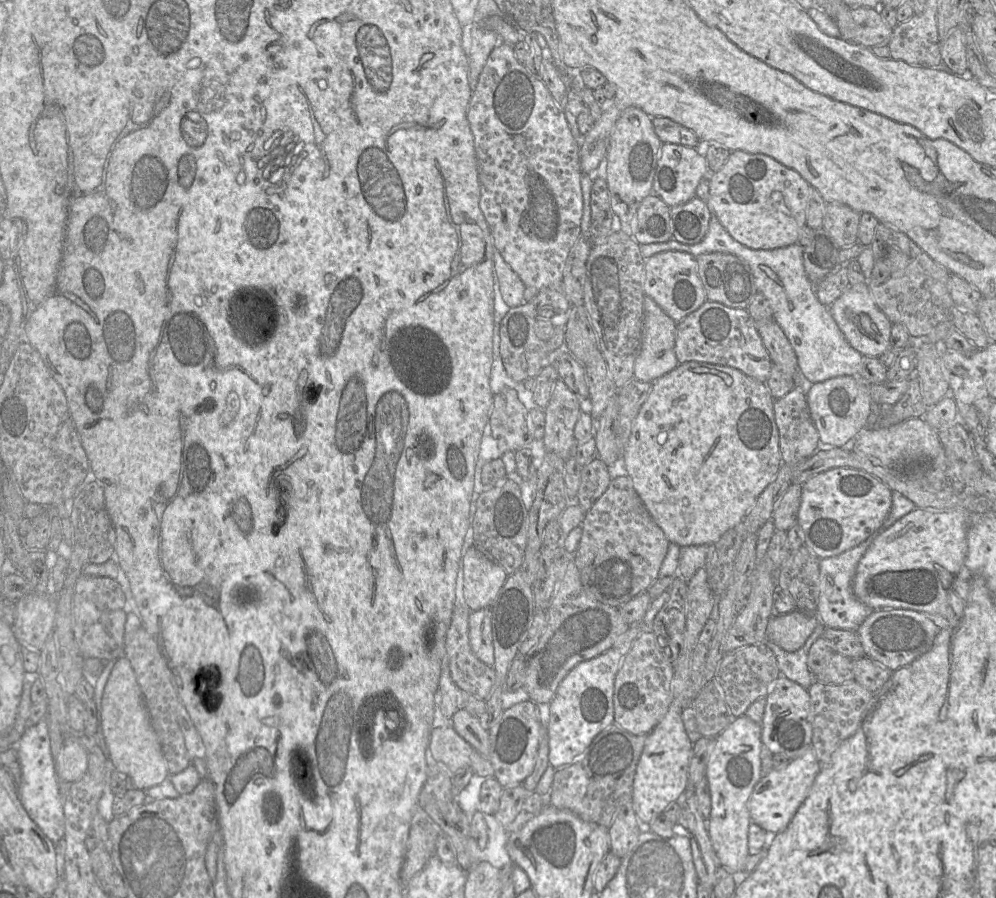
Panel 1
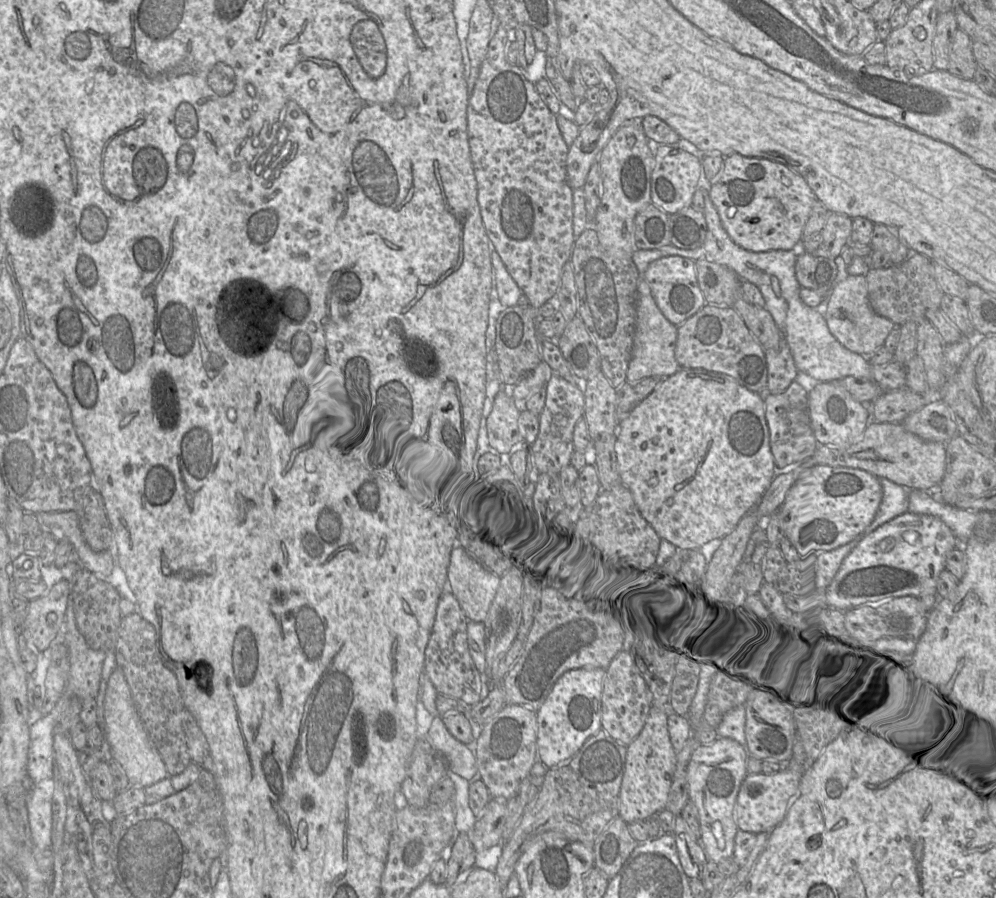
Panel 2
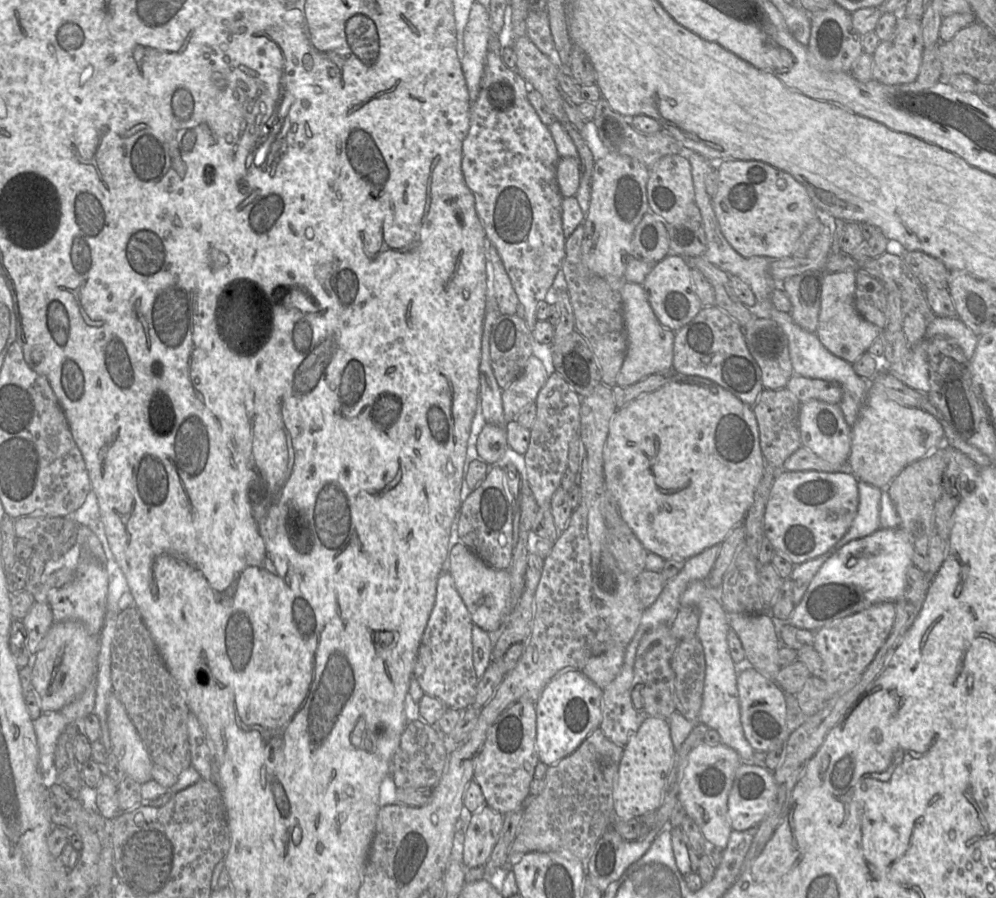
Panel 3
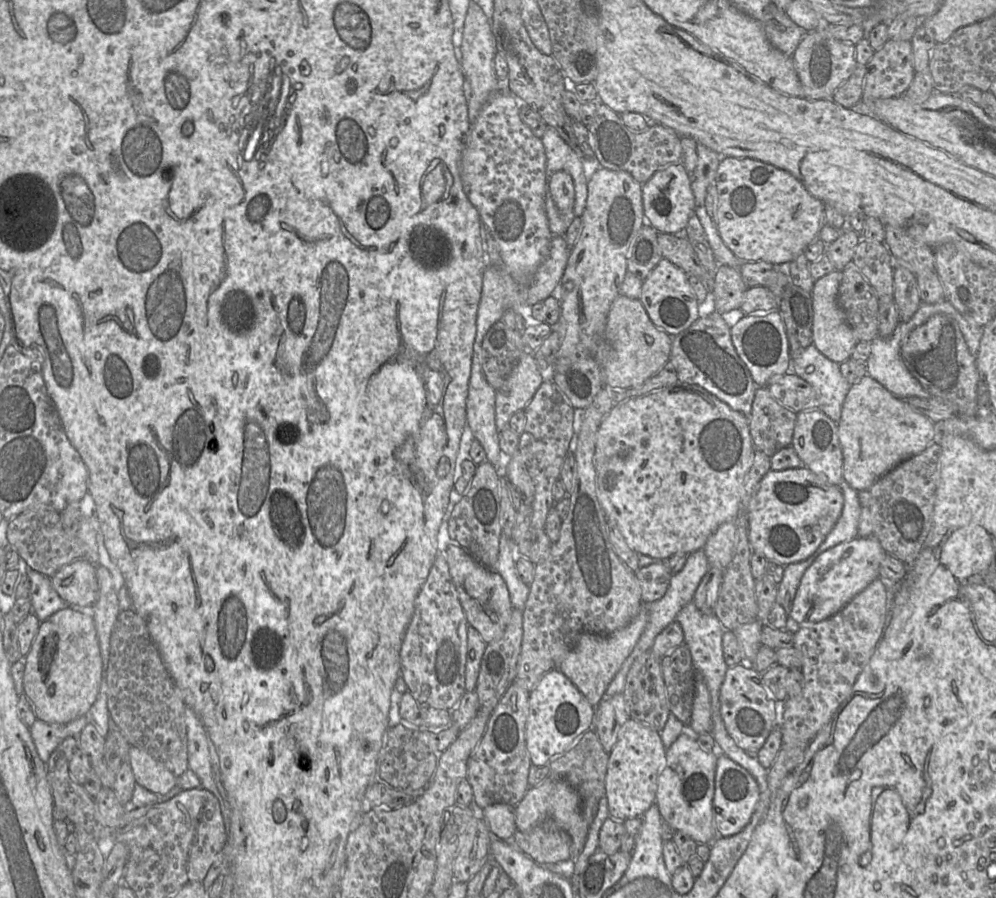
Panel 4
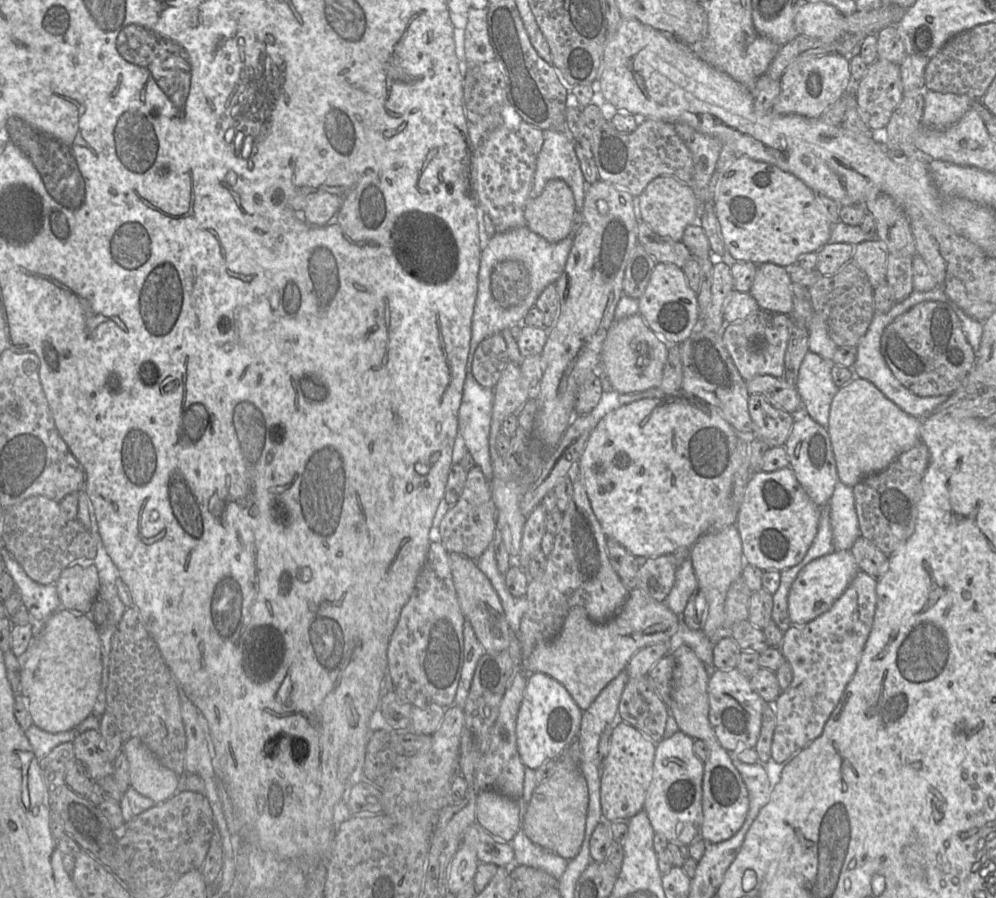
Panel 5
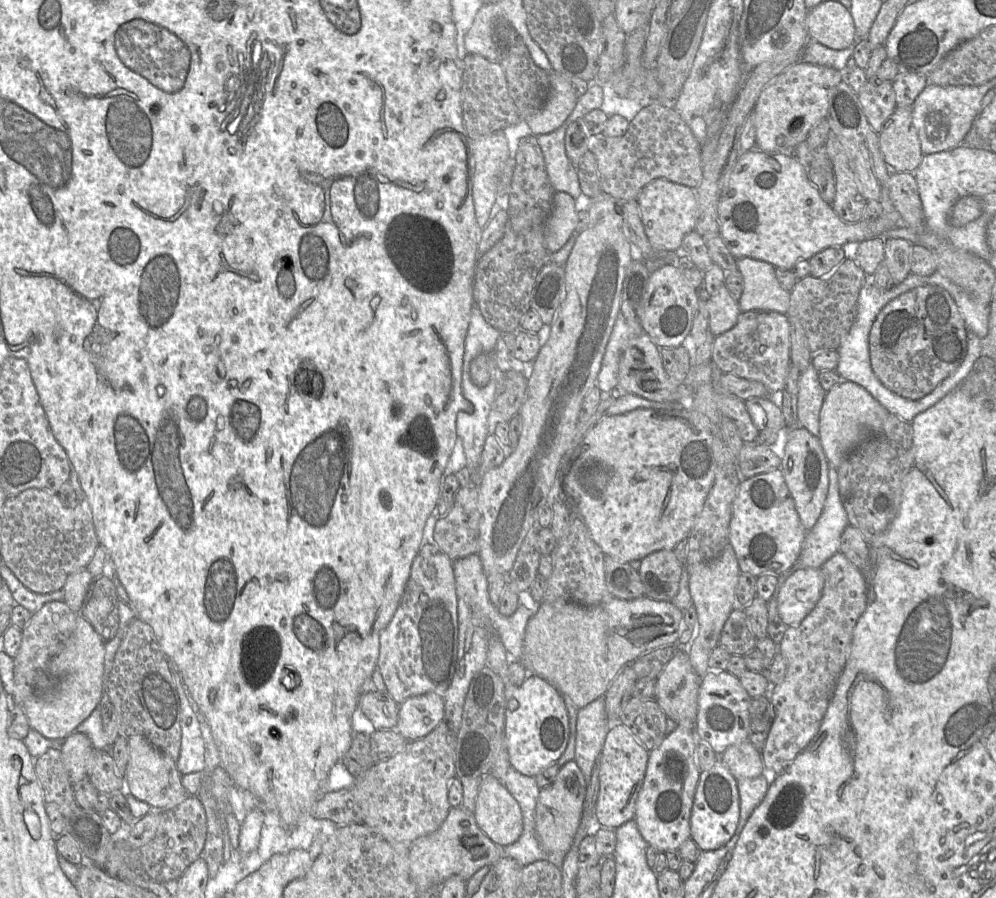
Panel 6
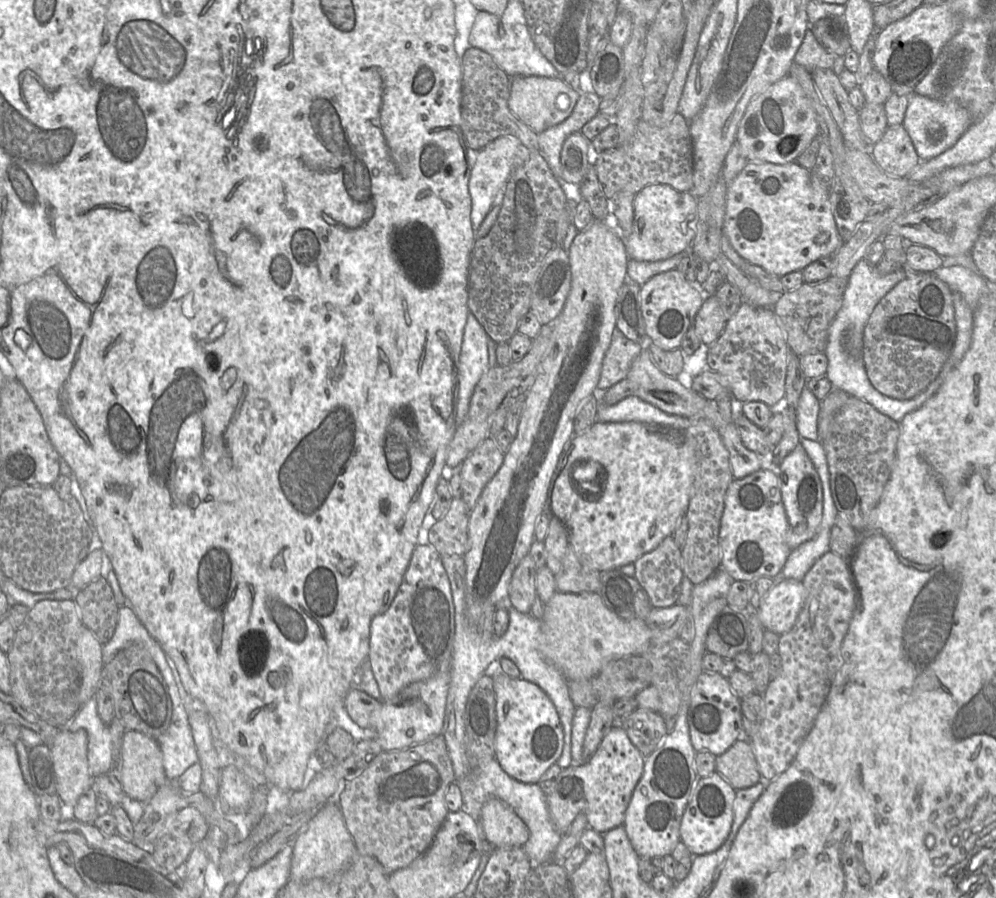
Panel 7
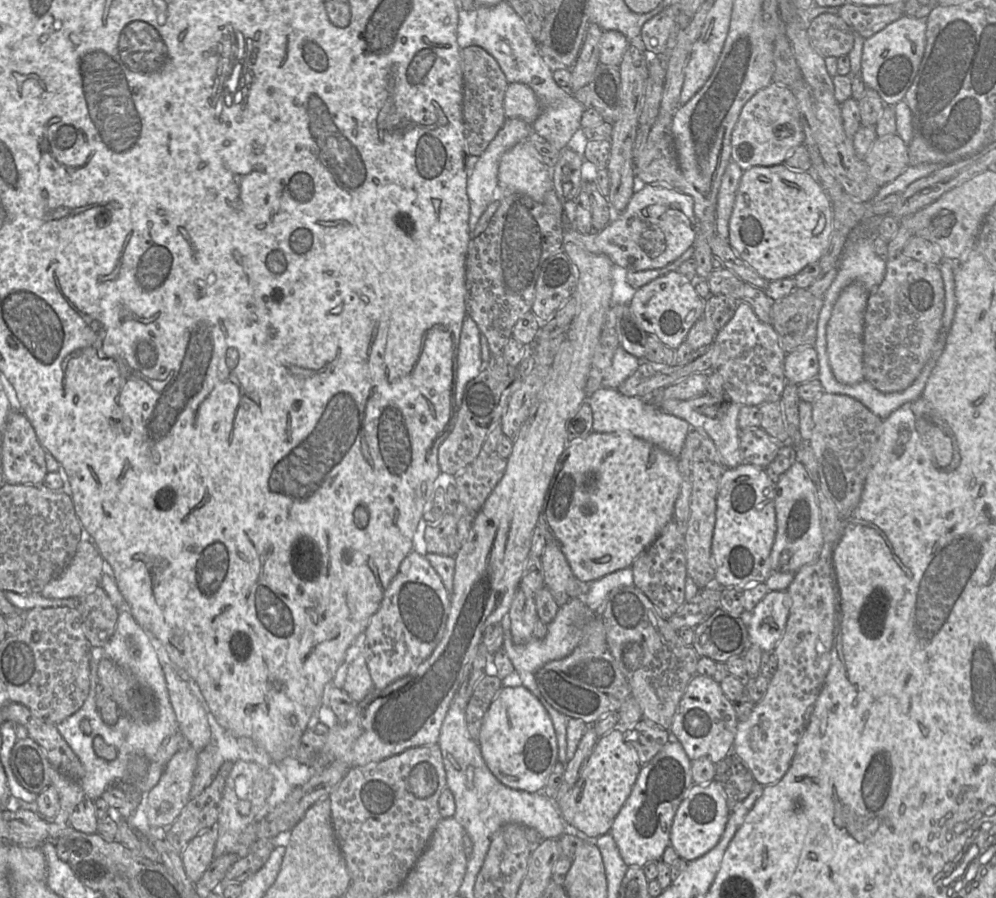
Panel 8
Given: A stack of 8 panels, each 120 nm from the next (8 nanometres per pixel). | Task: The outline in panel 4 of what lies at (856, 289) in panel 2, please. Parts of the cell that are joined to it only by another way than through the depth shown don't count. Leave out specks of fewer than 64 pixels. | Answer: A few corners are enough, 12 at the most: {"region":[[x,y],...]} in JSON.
{"region":[[842,271],[815,280],[813,344],[838,364],[859,343],[837,302]]}

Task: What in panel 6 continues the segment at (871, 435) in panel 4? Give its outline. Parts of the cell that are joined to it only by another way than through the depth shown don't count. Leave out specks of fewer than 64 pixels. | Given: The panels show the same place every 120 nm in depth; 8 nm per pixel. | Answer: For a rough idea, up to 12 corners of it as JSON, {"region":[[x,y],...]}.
{"region":[[860,385],[826,393],[819,440],[838,468],[890,413]]}

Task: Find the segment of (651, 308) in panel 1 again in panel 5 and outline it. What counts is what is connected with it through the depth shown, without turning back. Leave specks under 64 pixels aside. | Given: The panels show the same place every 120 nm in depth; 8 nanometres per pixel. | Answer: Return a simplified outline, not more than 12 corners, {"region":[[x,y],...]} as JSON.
{"region":[[640,314],[612,321],[600,365],[618,393],[660,385],[670,345]]}

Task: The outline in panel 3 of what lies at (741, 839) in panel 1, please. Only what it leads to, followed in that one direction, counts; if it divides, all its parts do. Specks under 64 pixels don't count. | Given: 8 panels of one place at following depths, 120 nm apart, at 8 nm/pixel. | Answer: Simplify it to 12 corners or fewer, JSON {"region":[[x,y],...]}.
{"region":[[722,742],[689,753],[678,800],[720,851],[738,753]]}

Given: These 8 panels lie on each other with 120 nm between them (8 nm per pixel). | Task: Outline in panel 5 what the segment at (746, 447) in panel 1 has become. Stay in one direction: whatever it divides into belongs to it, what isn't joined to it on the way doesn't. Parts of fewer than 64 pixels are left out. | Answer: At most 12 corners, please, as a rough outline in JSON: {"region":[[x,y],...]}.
{"region":[[682,390],[610,411],[578,460],[606,537],[692,547],[739,433]]}

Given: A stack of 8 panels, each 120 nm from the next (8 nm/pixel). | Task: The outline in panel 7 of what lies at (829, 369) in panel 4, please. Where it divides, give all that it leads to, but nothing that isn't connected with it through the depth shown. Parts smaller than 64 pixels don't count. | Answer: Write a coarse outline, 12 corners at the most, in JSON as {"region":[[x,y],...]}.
{"region":[[805,386],[796,407],[799,436],[818,440],[821,401]]}

